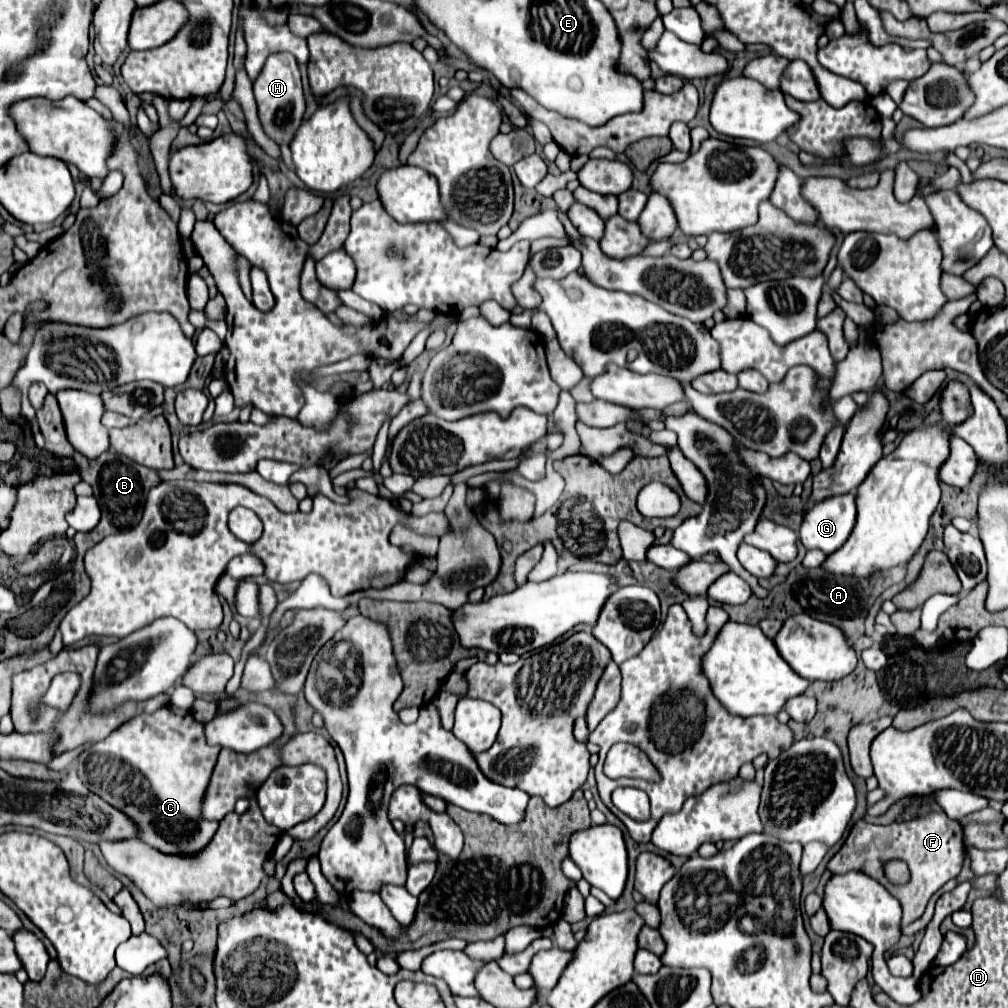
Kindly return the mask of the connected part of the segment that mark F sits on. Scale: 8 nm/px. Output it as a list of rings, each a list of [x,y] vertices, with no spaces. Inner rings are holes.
[[[943,811],[927,813],[923,817],[903,821],[903,823],[891,823],[891,825],[885,825],[885,827],[869,823],[871,841],[869,841],[869,845],[859,847],[855,843],[855,837],[865,825],[867,825],[865,821],[855,823],[855,827],[851,829],[845,845],[829,861],[827,869],[833,875],[843,875],[843,873],[849,873],[849,871],[861,871],[861,873],[877,879],[881,885],[885,885],[885,889],[893,897],[897,897],[901,901],[903,925],[909,925],[909,923],[913,923],[915,919],[919,919],[923,915],[931,895],[939,887],[943,887],[949,879],[955,879],[961,873],[963,861],[967,857],[965,843],[963,843],[963,827],[959,825],[959,821],[951,821]],[[895,853],[905,853],[905,863],[907,863],[909,873],[911,873],[911,877],[905,885],[895,885],[885,875],[885,863],[889,859],[895,859]]]

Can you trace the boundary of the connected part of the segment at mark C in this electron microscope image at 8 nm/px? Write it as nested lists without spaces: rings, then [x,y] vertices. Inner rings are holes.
[[[168,704],[153,715],[143,713],[133,717],[109,737],[95,743],[91,751],[83,751],[77,757],[77,773],[91,793],[125,813],[137,825],[137,839],[161,853],[195,855],[211,843],[211,837],[219,827],[219,823],[203,817],[203,797],[207,793],[219,749],[221,747],[209,747],[205,743],[203,725],[197,723],[190,710],[181,716],[178,709]]]

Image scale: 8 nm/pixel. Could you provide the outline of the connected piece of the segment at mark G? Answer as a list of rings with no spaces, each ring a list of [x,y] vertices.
[[[841,495],[813,505],[803,519],[799,537],[805,549],[821,549],[827,555],[843,547],[855,527],[855,495]]]

